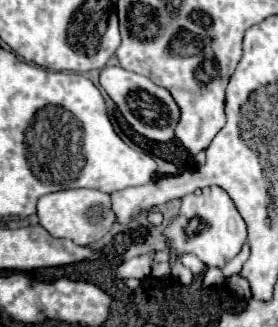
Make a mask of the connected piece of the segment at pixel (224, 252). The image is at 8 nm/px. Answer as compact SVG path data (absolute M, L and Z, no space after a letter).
M210 186L202 190L202 196L184 196L180 200L180 208L164 228L164 236L174 256L194 254L206 266L222 268L236 256L236 248L242 248L246 242L246 224L232 198L220 186Z

